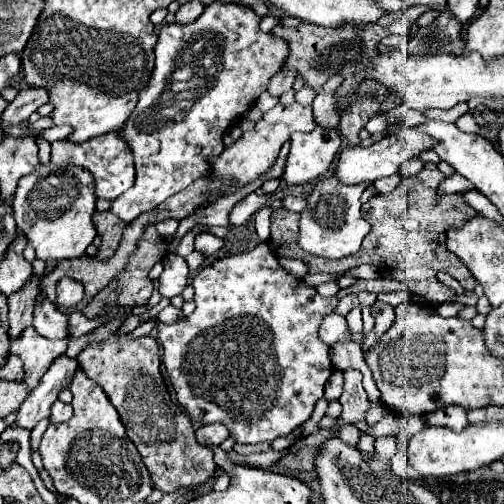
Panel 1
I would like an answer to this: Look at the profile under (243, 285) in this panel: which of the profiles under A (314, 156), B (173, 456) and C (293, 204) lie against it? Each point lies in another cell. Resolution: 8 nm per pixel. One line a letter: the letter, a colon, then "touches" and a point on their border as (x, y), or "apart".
A: apart
B: touches (183, 410)
C: apart

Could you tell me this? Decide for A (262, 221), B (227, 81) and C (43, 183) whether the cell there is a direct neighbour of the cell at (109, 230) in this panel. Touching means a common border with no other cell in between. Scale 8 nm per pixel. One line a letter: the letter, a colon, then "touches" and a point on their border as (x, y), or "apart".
A: apart
B: touches (118, 216)
C: touches (93, 222)

